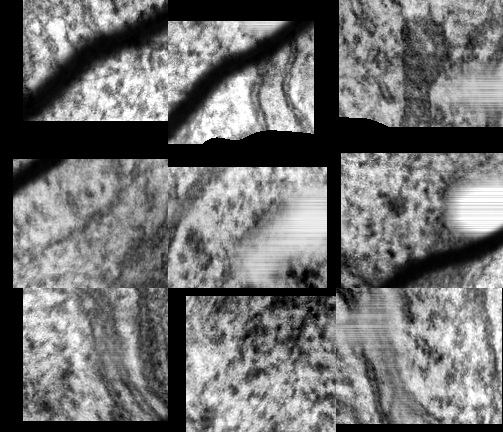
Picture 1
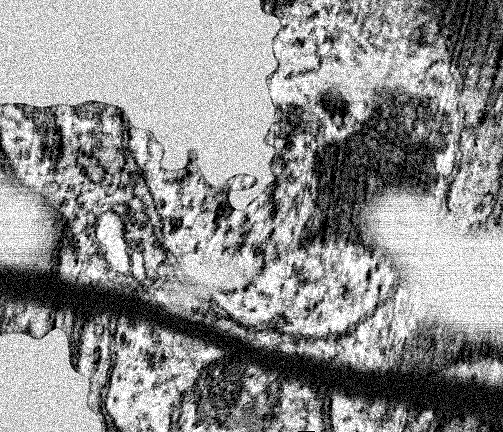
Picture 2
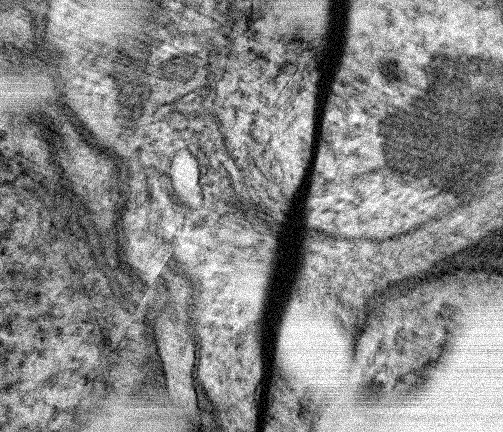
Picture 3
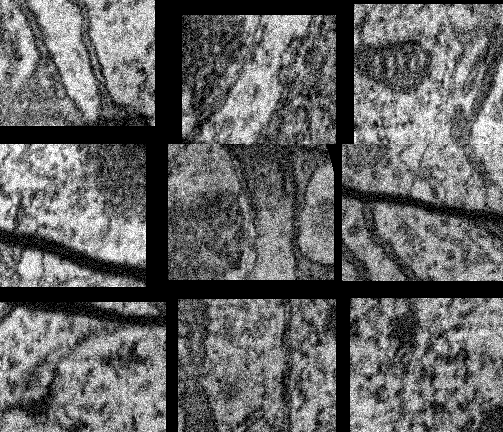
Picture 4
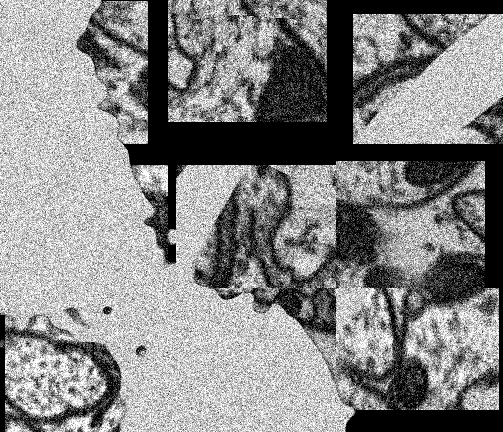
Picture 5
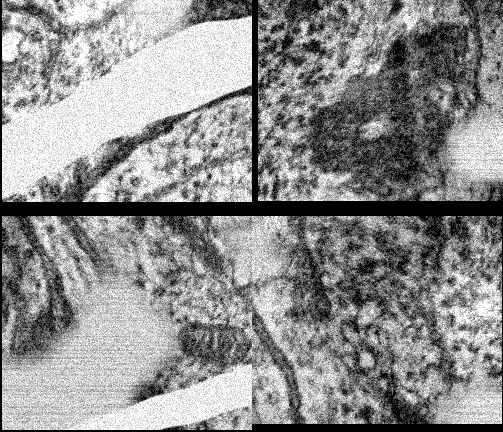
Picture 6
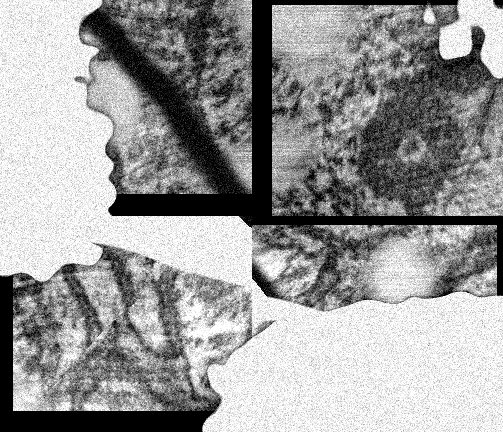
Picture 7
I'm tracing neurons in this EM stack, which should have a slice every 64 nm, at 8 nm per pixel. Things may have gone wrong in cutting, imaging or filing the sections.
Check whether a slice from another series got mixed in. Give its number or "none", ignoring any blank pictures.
5

